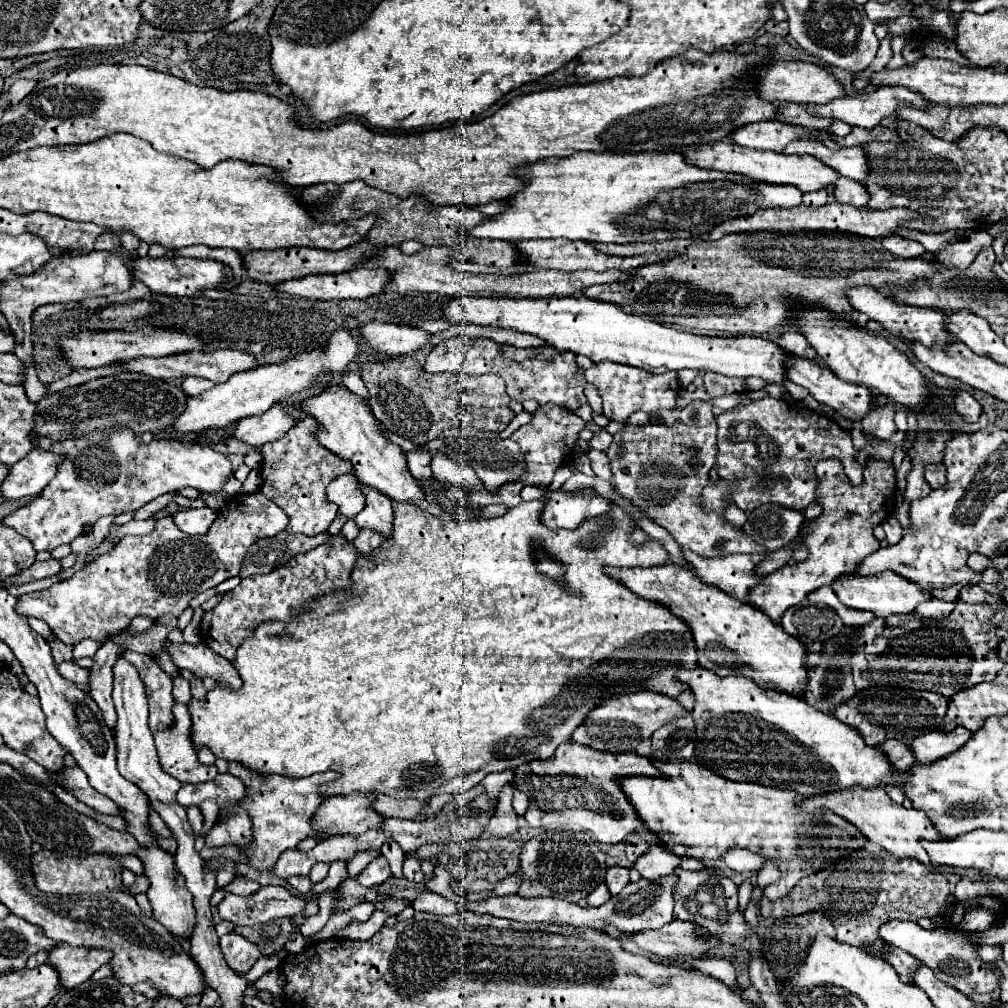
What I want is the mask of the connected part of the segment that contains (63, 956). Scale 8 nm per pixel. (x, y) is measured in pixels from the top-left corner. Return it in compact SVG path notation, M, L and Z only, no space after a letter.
M55 944L49 952L47 964L51 964L59 972L59 980L63 988L75 988L81 982L89 980L91 974L107 964L111 954L105 950L91 950L91 948L71 948L69 944Z

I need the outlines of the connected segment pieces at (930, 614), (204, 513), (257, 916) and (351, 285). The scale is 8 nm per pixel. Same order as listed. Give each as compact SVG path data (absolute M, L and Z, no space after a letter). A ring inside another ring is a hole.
M931 598L929 602L923 602L917 608L917 614L923 618L943 618L943 616L951 614L953 608L955 608L955 602L943 602L943 600Z
M205 506L205 508L193 508L193 510L185 510L185 512L175 512L173 522L187 536L197 536L197 534L207 534L207 530L211 528L215 516L217 516L217 512Z
M263 886L251 896L235 896L227 894L219 906L221 922L233 922L239 926L257 926L267 924L281 916L301 914L305 908L305 900L301 896L293 896L289 890L281 886Z
M355 268L343 274L311 274L297 280L287 280L275 284L275 290L311 300L363 300L383 292L389 278L391 274L383 268Z

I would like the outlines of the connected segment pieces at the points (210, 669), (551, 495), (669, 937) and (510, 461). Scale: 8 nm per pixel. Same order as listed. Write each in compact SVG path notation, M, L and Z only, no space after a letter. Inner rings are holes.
M167 640L165 650L179 668L187 668L193 674L197 674L199 678L211 676L217 682L239 688L239 676L235 676L235 670L231 668L231 664L223 656L217 656L217 652L211 652L211 648L207 648L207 644L193 646L187 642L173 644Z
M585 488L579 492L565 490L547 490L545 506L541 510L541 524L551 530L575 530L583 524L583 520L591 520L597 516L607 516L609 500L601 498L593 488Z
M673 920L671 924L659 928L659 930L635 934L633 942L637 946L641 946L643 950L653 952L663 958L679 956L679 954L689 954L693 958L701 958L705 952L713 950L719 944L719 938L713 936L707 928L701 928L693 922ZM701 936L705 936L705 940L709 940L709 942L703 944Z
M457 426L457 428L447 428L439 432L439 438L445 442L443 452L459 462L467 464L475 470L479 482L485 486L489 492L499 492L503 484L509 482L519 482L525 478L525 456L519 450L519 444L515 444L511 438L499 438L495 432L483 432L473 426ZM459 438L459 440L455 440Z

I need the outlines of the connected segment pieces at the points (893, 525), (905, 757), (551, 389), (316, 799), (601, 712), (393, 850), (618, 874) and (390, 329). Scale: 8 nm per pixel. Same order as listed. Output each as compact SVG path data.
M887 518L881 526L883 526L885 534L887 534L887 542L889 542L889 545L895 545L901 540L903 528L901 528L901 524L897 522L897 518Z
M883 740L877 744L877 748L889 758L891 768L895 772L905 772L911 764L915 764L915 758L911 756L911 750L901 740Z
M455 336L437 344L425 362L425 372L451 372L451 374L497 374L507 382L507 394L517 400L537 400L539 404L555 404L567 410L575 410L587 402L583 388L587 384L583 370L575 362L575 354L571 352L555 352L555 348L515 348L497 344L489 338L465 338Z
M229 764L229 774L239 778L245 784L247 796L241 800L241 808L249 814L253 824L253 840L249 846L239 846L239 850L245 854L247 864L253 870L273 870L279 856L295 848L301 840L315 836L315 830L311 828L311 816L315 814L315 808L323 798L319 796L317 788L323 782L331 782L337 776L337 772L319 772L311 774L307 778L287 778L287 776L261 776L257 772L251 772L243 768L241 764Z
M639 690L631 694L611 696L607 700L601 700L585 716L583 724L573 732L573 740L579 744L591 744L591 748L599 748L603 752L635 752L637 744L649 738L665 722L685 714L689 714L689 710L681 708L673 698L657 692Z
M387 840L387 842L383 844L383 856L387 858L393 876L401 878L401 876L403 876L401 864L403 864L403 860L405 860L405 854L403 854L403 850L395 844L395 840Z
M619 866L609 868L605 876L605 884L613 896L619 894L629 884L629 868L619 868Z
M379 320L361 326L359 336L369 348L387 356L405 356L417 352L431 338L429 332Z

